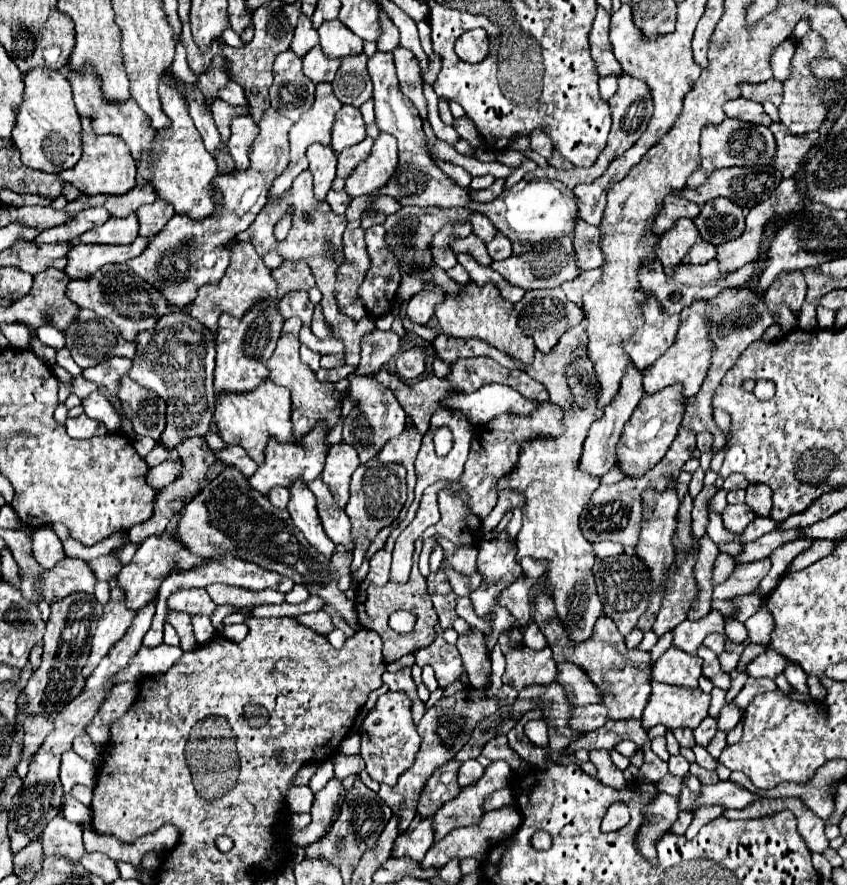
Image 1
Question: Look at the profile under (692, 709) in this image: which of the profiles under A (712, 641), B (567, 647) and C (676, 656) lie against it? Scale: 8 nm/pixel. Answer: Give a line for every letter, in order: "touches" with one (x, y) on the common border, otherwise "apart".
A: apart
B: touches (647, 701)
C: touches (674, 685)

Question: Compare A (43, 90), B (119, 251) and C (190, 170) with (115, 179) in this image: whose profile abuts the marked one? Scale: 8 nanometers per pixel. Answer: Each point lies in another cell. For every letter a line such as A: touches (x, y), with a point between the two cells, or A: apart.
A: touches (81, 148)
B: apart
C: touches (135, 173)

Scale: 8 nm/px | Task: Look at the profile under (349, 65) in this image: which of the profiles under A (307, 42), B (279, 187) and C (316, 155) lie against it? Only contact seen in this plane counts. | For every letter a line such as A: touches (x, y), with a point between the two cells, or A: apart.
A: apart
B: touches (335, 94)
C: apart

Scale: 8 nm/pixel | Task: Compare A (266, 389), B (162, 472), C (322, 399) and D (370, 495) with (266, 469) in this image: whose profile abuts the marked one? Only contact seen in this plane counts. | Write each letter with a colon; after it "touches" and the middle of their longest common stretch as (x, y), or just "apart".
A: touches (268, 443)
B: apart
C: touches (314, 427)
D: apart

